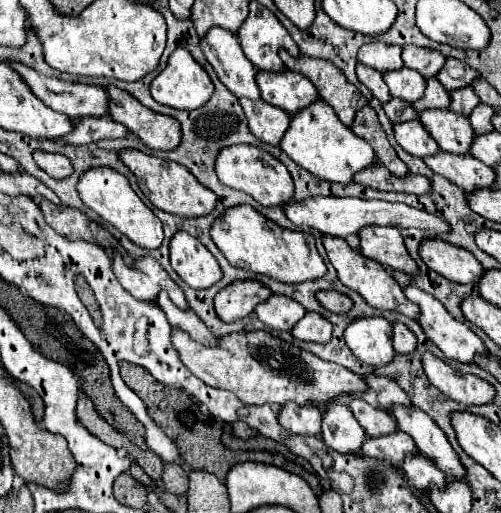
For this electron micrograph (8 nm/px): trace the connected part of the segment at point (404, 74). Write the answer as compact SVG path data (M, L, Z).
M408 67L384 73L384 81L390 87L392 97L404 99L408 103L418 101L424 95L424 89L426 89L424 77L418 71L408 69Z

